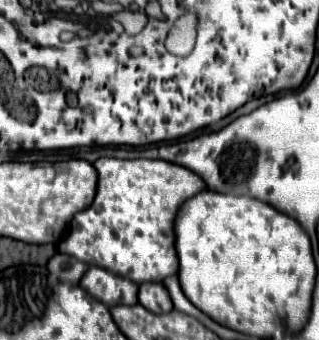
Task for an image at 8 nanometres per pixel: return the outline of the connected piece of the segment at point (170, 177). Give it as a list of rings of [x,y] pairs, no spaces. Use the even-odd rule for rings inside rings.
[[[109,159],[93,163],[99,173],[97,197],[93,205],[77,213],[69,235],[57,245],[65,255],[73,255],[87,265],[109,269],[137,285],[145,281],[161,283],[179,269],[175,251],[175,217],[179,207],[193,195],[207,189],[205,181],[175,163],[161,159]]]

